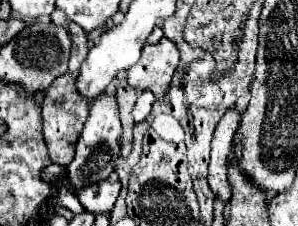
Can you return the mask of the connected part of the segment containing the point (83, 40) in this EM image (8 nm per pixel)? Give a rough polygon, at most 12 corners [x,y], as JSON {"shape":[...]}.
{"shape":[[69,22],[69,70],[47,88],[43,136],[49,158],[71,164],[91,100],[75,92],[89,52],[87,34]]}

